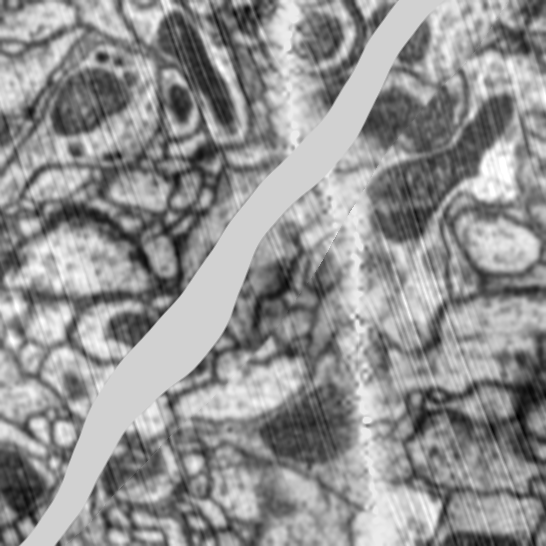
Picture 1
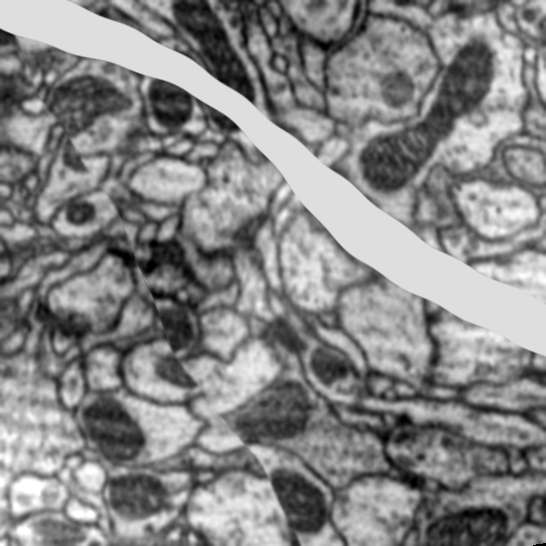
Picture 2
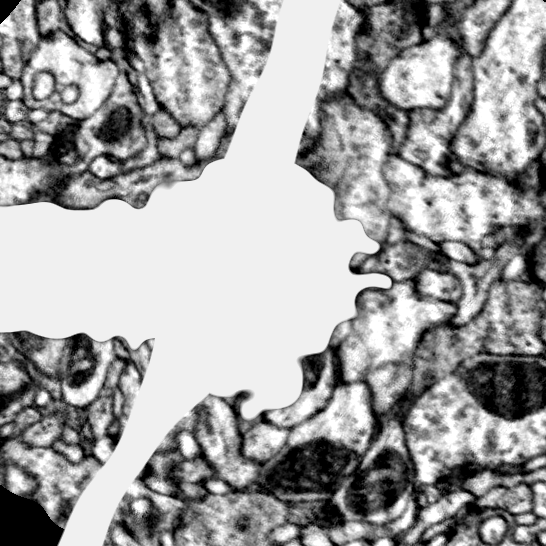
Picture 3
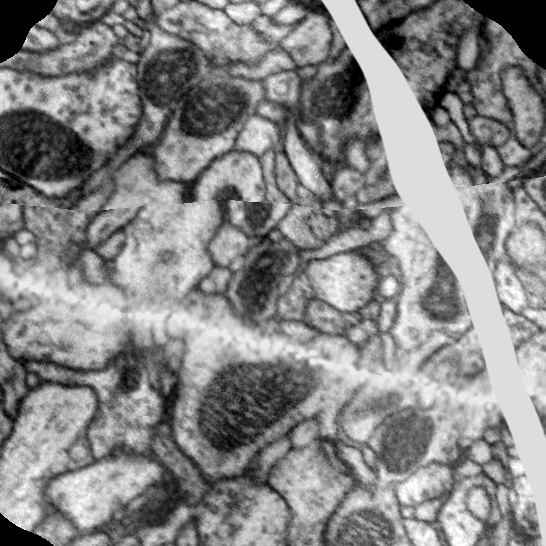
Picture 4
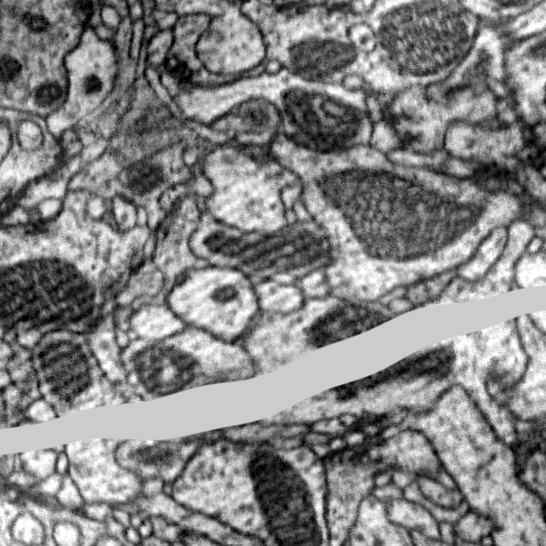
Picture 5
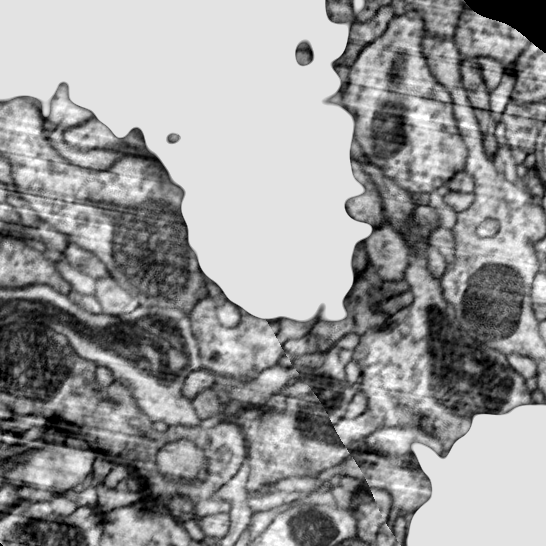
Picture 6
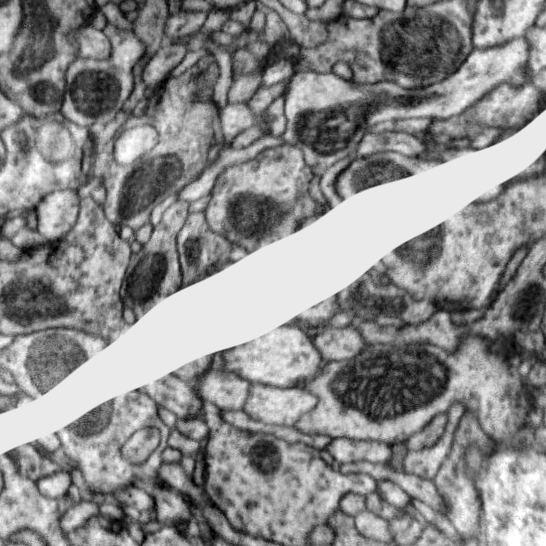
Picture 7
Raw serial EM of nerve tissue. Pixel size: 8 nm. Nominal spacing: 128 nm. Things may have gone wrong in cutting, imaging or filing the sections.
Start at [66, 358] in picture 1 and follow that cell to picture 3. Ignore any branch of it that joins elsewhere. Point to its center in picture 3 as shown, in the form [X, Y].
[326, 448]

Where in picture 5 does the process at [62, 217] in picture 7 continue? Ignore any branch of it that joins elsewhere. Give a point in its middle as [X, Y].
[16, 217]

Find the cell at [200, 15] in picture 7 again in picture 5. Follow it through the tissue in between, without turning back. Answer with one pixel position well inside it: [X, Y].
[162, 42]

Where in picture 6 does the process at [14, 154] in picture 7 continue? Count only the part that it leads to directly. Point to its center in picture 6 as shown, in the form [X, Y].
[413, 489]

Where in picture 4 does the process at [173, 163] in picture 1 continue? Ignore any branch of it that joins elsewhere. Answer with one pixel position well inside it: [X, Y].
[385, 320]

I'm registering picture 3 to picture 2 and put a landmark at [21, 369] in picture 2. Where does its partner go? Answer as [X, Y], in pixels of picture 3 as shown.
[186, 518]

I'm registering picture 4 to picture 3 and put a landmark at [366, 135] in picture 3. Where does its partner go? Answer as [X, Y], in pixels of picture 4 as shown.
[198, 421]

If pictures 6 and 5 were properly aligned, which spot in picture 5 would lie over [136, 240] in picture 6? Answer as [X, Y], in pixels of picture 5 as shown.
[414, 208]

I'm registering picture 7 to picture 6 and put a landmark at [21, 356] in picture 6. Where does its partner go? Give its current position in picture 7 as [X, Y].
[429, 48]

